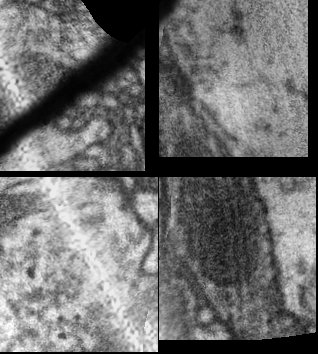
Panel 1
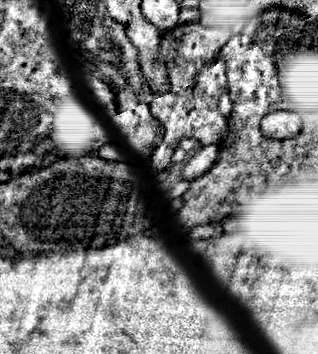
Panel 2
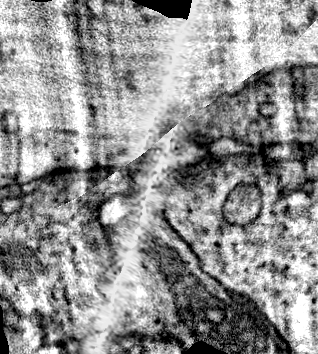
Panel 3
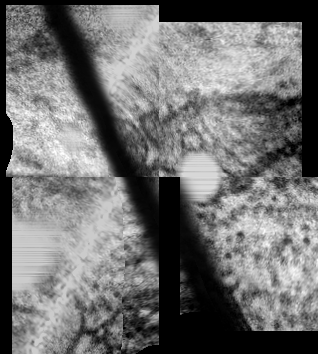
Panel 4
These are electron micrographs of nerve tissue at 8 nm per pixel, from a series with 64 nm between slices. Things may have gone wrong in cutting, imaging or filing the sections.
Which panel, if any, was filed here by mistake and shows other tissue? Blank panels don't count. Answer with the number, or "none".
none

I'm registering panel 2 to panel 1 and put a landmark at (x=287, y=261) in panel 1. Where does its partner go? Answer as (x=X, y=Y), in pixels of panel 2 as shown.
(x=28, y=278)

